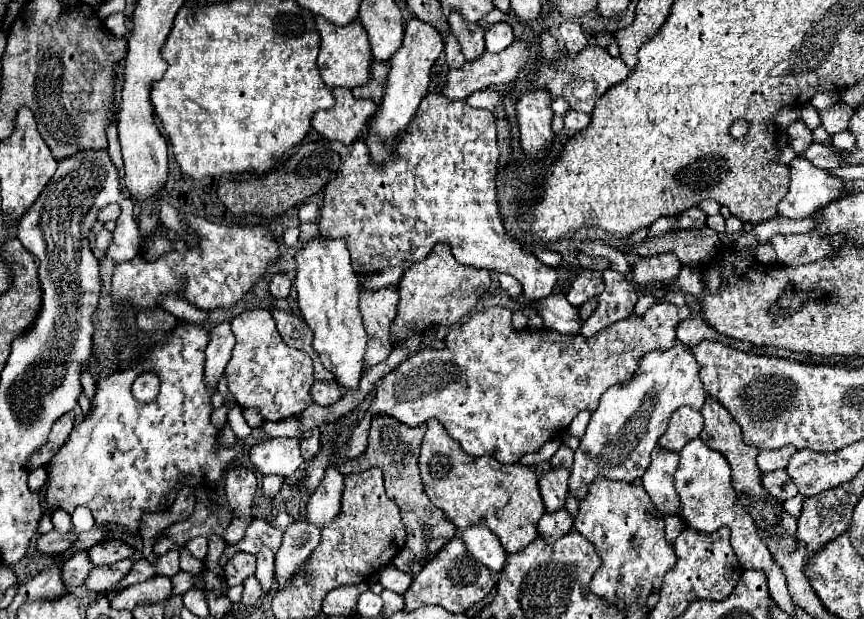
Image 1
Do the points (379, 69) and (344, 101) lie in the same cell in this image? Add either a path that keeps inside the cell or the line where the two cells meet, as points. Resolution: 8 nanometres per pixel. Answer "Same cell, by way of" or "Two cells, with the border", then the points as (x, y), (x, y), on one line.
Two cells, with the border (351, 90), (351, 93), (353, 93), (355, 97), (372, 99), (373, 101), (375, 101), (375, 103), (378, 104)

